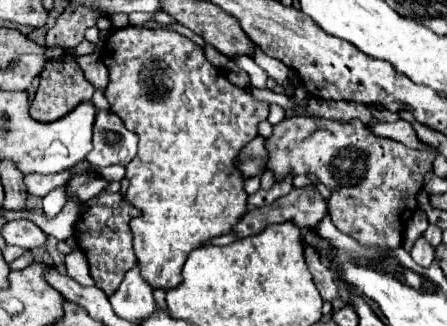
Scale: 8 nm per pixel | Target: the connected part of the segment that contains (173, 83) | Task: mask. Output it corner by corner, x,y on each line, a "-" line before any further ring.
125,26
113,34
109,32
101,60
109,70
105,98
123,124
139,136
139,152
127,164
129,190
125,200
143,212
137,220
131,220
133,248
143,270
141,276
153,290
171,290
183,282
181,270
189,252
215,236
229,234
243,212
247,212
247,194
235,160
239,150
257,136
257,124
267,118
269,104
253,100
247,88
233,86
225,72
205,58
203,48
167,28

